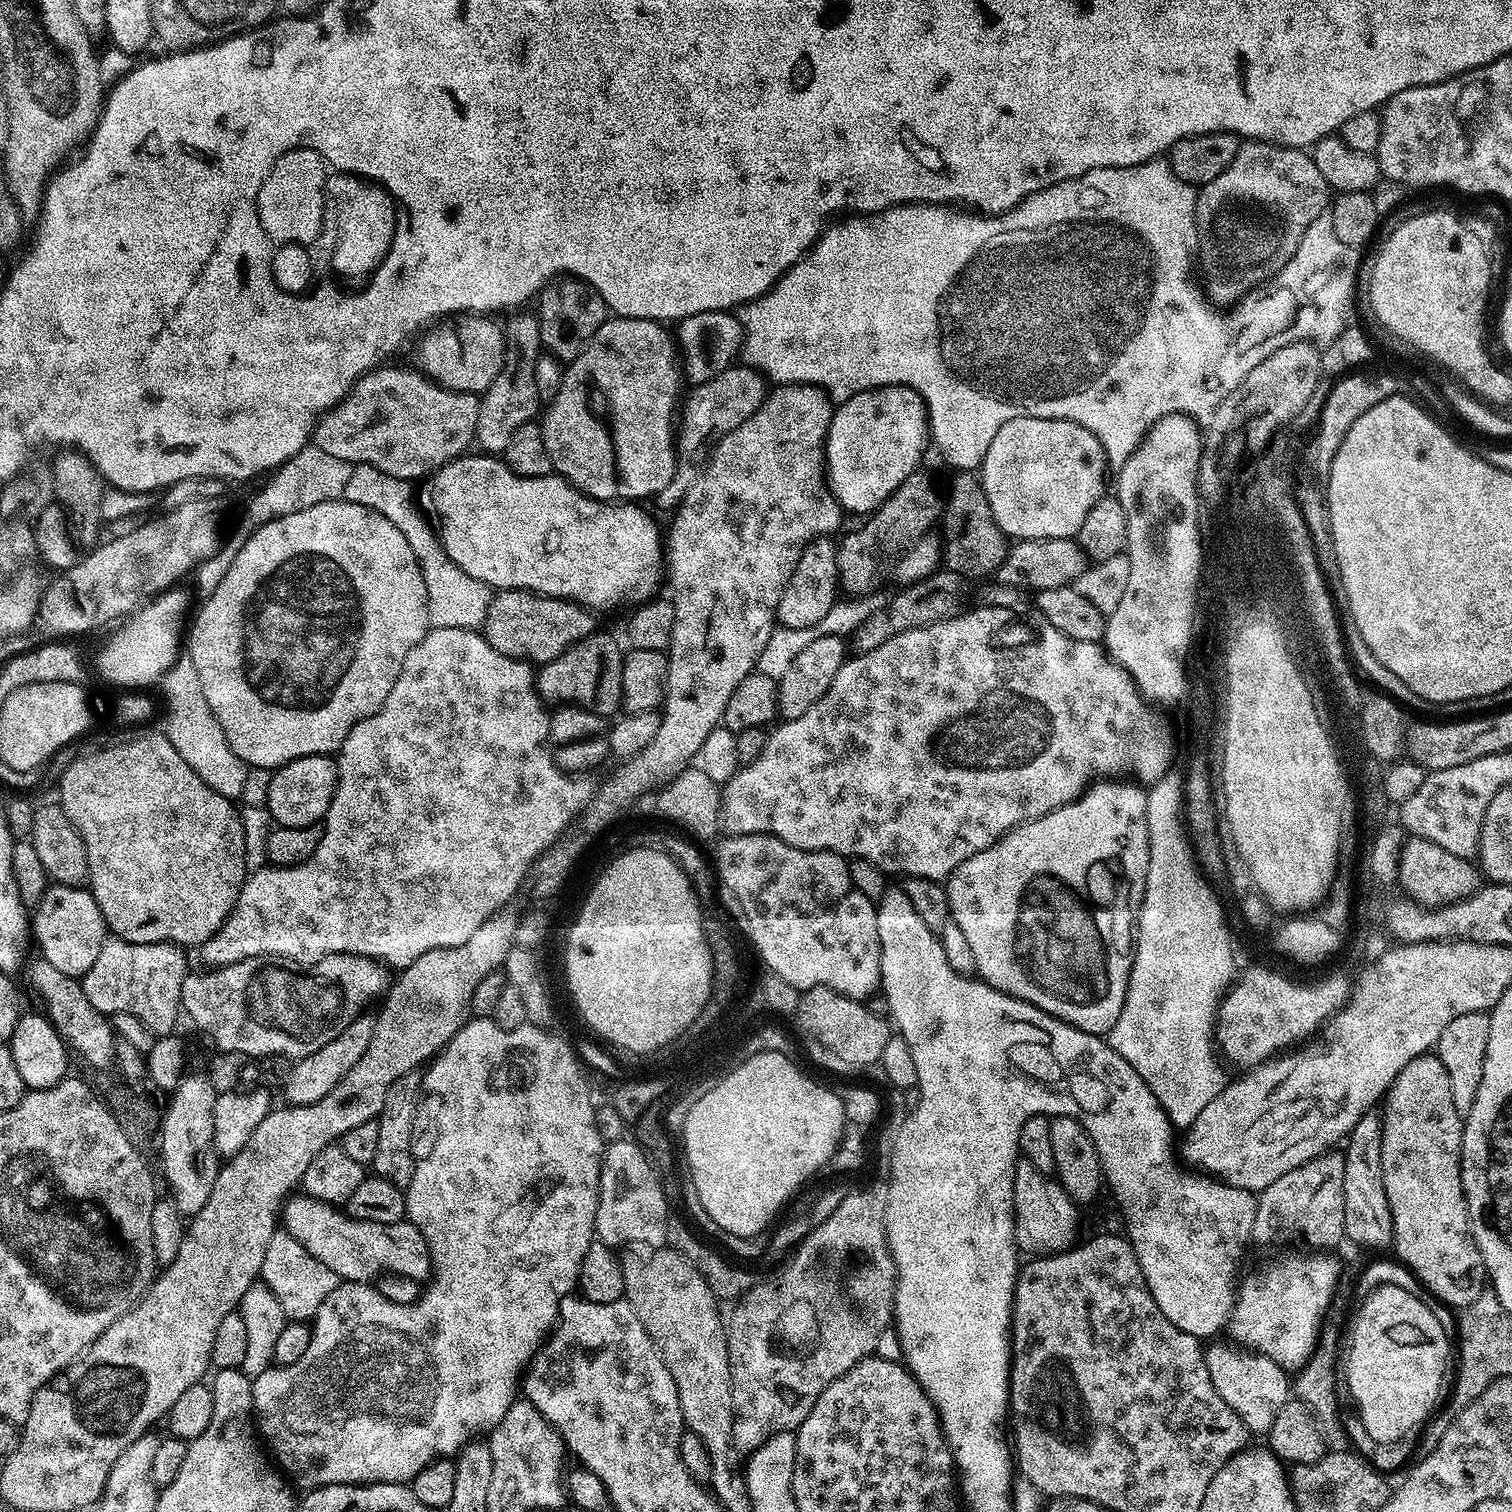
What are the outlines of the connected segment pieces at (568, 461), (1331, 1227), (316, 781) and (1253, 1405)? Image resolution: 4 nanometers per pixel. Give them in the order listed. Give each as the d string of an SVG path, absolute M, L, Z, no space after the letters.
M616 316L608 319L600 329L592 335L588 345L586 345L576 359L571 361L564 368L564 377L558 386L556 396L553 400L547 401L544 412L544 420L539 421L540 434L544 439L546 454L550 458L553 469L563 476L573 488L583 492L585 496L592 497L593 500L607 500L616 502L623 498L628 502L644 502L647 496L659 497L660 491L667 488L668 484L676 477L676 446L674 443L674 421L678 416L678 405L682 400L680 392L680 380L682 384L682 360L678 355L678 345L673 333L668 332L663 323L654 320L639 320L638 318L626 318Z
M1329 1150L1318 1158L1290 1170L1290 1174L1282 1174L1263 1188L1256 1202L1254 1214L1254 1230L1252 1240L1260 1244L1272 1244L1275 1240L1292 1240L1301 1236L1312 1250L1332 1250L1339 1240L1345 1239L1346 1226L1346 1194L1344 1193L1344 1154L1340 1150Z
M331 755L303 756L275 769L268 780L266 807L273 821L282 827L310 827L319 825L330 810L330 802L336 793L336 760Z
M1216 1340L1205 1347L1204 1361L1214 1390L1238 1414L1251 1435L1267 1435L1279 1410L1291 1399L1292 1384L1289 1375L1284 1368L1265 1355L1236 1344L1229 1345L1225 1346L1222 1340Z

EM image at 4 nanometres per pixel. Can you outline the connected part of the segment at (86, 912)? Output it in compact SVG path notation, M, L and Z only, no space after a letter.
M53 883L45 890L40 903L35 905L30 932L34 937L34 944L40 947L37 948L39 955L44 956L50 966L62 970L62 974L82 978L88 973L90 966L94 966L98 950L102 950L106 925L102 910L98 910L98 902L87 887L71 888L65 884Z

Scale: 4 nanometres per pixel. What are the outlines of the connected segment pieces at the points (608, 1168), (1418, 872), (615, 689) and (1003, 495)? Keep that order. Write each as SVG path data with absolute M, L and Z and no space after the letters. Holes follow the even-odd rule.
M635 1139L611 1141L604 1149L600 1163L600 1193L596 1211L596 1236L599 1243L613 1250L621 1250L627 1244L649 1244L652 1250L659 1249L667 1241L668 1225L664 1222L664 1201L656 1180L649 1172L645 1157L633 1148Z
M1412 836L1405 839L1404 848L1400 851L1400 879L1398 884L1399 887L1404 887L1403 895L1407 899L1415 900L1417 904L1423 904L1426 908L1440 908L1443 904L1452 904L1455 900L1465 900L1471 892L1481 887L1482 876L1472 860L1458 858L1458 854L1450 854L1450 850L1446 850L1434 842Z
M593 634L570 646L549 664L539 665L535 673L536 692L541 701L552 706L583 706L599 716L612 718L621 711L622 666L624 656L608 636ZM617 711L617 712L616 712ZM616 712L616 713L615 713Z
M1014 418L998 426L998 434L994 434L994 442L990 442L990 450L986 450L986 458L979 466L978 479L990 514L1005 537L1013 541L1072 538L1079 533L1082 522L1086 522L1090 506L1105 495L1104 468L1104 451L1090 430L1069 420Z

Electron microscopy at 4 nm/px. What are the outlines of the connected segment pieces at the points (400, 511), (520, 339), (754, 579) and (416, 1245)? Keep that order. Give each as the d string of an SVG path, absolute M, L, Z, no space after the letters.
M353 464L342 499L346 502L354 502L358 506L374 509L378 514L390 518L390 522L394 522L394 526L398 526L398 530L402 530L410 550L414 550L414 558L418 562L422 582L426 586L428 622L431 627L476 630L483 625L488 603L494 595L493 589L470 578L470 574L461 570L444 553L444 547L436 539L436 533L427 515L421 512L418 507L413 481L394 478L390 474L382 474L382 470L374 470L374 466Z
M524 314L513 315L511 317L513 320L508 325L506 323L503 325L504 365L498 374L498 378L494 378L492 385L479 397L480 409L478 410L478 422L476 423L474 440L477 445L480 443L484 447L481 449L488 454L503 453L504 447L510 442L510 438L514 436L514 430L518 430L518 426L529 423L535 417L532 415L536 412L536 404L538 405L536 387L534 386L534 370L536 369L536 358L542 352L540 322L535 315L520 315Z
M782 384L769 391L762 406L758 406L758 410L754 410L754 414L750 414L750 418L746 418L742 426L730 430L730 434L715 441L704 467L700 469L699 478L692 483L690 490L686 490L675 509L676 517L672 520L672 526L666 530L666 572L668 568L668 588L672 591L670 599L674 606L674 630L670 630L670 642L666 649L668 673L664 683L664 703L658 734L654 734L654 742L650 742L646 750L633 756L631 760L623 761L618 772L642 772L649 780L665 779L673 770L683 769L689 762L695 761L698 746L706 742L706 734L713 732L723 721L726 702L730 702L730 694L738 690L738 682L742 682L742 678L746 678L751 672L757 671L758 658L766 647L773 628L777 627L778 598L782 598L782 590L786 590L786 582L790 582L790 574L794 574L794 566L798 558L802 558L802 550L806 550L809 542L817 540L819 536L831 537L832 532L841 531L839 528L842 509L832 496L832 491L828 489L824 470L824 443L828 437L833 411L833 401L815 384Z
M296 1194L284 1201L282 1228L298 1238L314 1258L330 1266L344 1282L372 1282L385 1274L424 1282L433 1273L426 1238L411 1222L383 1224L353 1220L339 1207L307 1194Z

